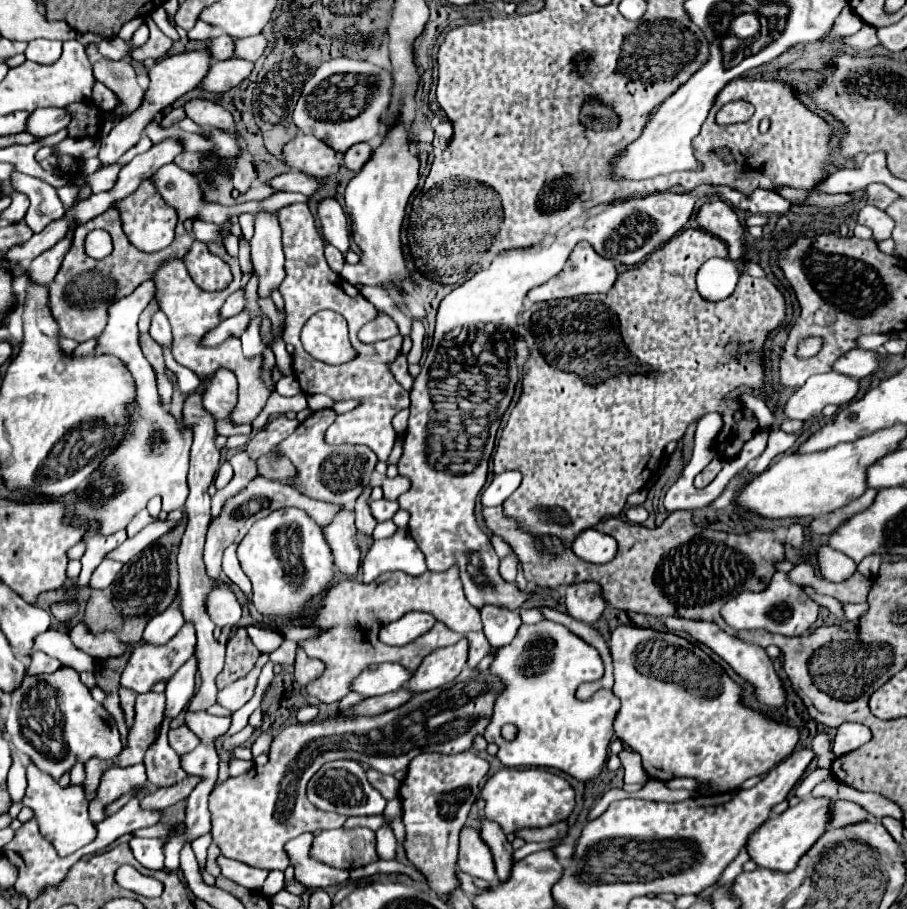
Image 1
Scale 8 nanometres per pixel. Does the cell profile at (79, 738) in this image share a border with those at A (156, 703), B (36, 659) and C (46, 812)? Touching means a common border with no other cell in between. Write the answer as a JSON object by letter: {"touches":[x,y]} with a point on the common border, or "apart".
{"A":{"touches":[118,753]},"B":{"touches":[44,672]},"C":{"touches":[43,771]}}

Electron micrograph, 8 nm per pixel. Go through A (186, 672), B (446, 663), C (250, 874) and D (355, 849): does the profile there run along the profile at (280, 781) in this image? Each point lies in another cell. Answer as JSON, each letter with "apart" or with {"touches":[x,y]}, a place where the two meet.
{"A":"apart","B":{"touches":[442,685]},"C":{"touches":[244,862]},"D":{"touches":[331,828]}}

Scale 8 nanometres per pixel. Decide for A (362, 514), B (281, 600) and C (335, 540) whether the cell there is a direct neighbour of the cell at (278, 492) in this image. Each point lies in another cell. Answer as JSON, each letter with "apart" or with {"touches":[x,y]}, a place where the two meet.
{"A":"apart","B":{"touches":[282,508]},"C":{"touches":[332,517]}}

